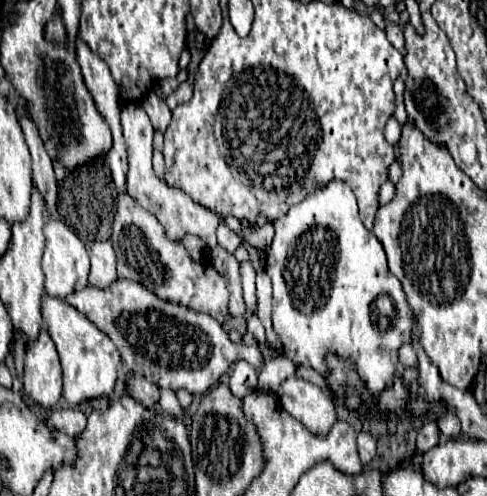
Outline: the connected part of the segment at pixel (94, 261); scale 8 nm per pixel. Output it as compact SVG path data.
M95 242L89 250L91 256L91 272L89 272L89 284L95 288L107 288L111 282L117 280L115 270L115 252L111 248L111 242Z

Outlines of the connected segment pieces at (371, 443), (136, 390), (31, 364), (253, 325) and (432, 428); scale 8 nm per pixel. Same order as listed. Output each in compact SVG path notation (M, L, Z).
M361 432L357 436L357 448L359 448L361 462L369 464L373 460L373 456L375 456L375 440L373 440L373 436L367 434L367 432Z
M127 374L127 382L129 376L131 376L131 392L143 406L153 406L159 402L159 386L155 382L149 382L147 378L137 374Z
M45 328L39 332L37 342L31 348L27 348L23 384L27 396L45 410L53 408L61 398L63 388L61 364L55 344Z
M253 314L253 316L251 316L249 332L255 336L255 340L257 340L259 344L261 344L261 342L265 342L265 328L263 328L263 322L261 322L261 318L259 318L257 314Z
M427 420L427 422L421 426L419 434L417 434L417 450L427 452L427 450L431 450L437 442L439 442L437 422L435 422L435 420Z

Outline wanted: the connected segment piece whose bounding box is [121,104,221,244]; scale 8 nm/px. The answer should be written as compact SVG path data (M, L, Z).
M127 104L121 112L121 126L123 136L127 144L127 156L129 156L129 172L127 172L127 194L135 198L143 208L153 212L157 220L167 228L167 236L171 240L181 240L187 232L199 236L205 240L205 244L217 244L215 230L219 226L219 214L207 210L205 206L193 202L183 190L167 186L163 180L159 180L151 168L151 156L153 156L153 126L149 122L147 112L141 104Z

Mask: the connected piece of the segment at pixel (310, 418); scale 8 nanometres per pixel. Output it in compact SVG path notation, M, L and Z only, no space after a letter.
M299 376L285 378L277 390L277 396L283 408L313 434L325 436L337 420L335 402L319 386Z

